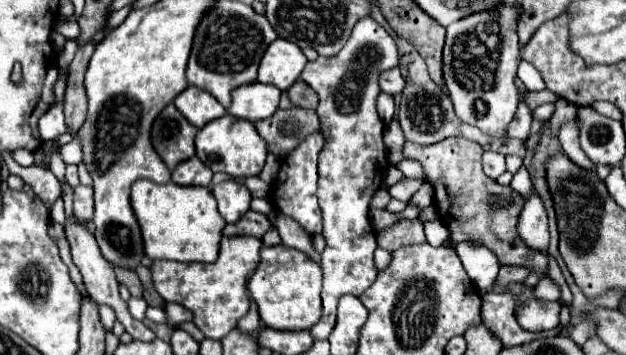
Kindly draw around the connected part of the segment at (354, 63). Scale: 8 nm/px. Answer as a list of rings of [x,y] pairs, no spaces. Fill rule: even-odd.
[[[363,17],[347,45],[335,57],[319,57],[301,73],[301,79],[319,95],[317,115],[325,147],[319,153],[319,207],[323,213],[325,249],[321,253],[323,271],[323,317],[311,329],[313,339],[327,339],[335,327],[337,301],[341,295],[361,295],[373,285],[377,267],[373,251],[377,249],[375,229],[369,221],[369,201],[381,187],[387,171],[387,153],[383,145],[385,123],[379,119],[375,99],[381,93],[377,77],[383,69],[399,63],[397,47],[391,35],[371,17]]]

